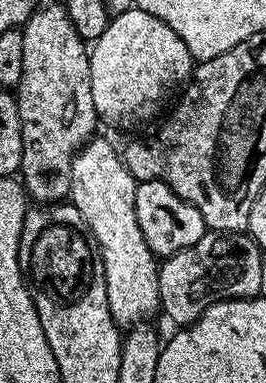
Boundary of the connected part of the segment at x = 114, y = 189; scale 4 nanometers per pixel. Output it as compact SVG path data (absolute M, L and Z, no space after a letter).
M94 136L75 155L68 200L77 208L79 215L83 215L87 227L91 227L91 235L95 235L97 245L101 248L103 271L107 279L107 307L111 307L111 315L121 327L140 326L161 308L157 274L159 261L154 257L151 247L147 247L147 239L143 239L143 231L139 231L139 219L135 219L135 191L138 184L125 166L124 156L105 137Z

